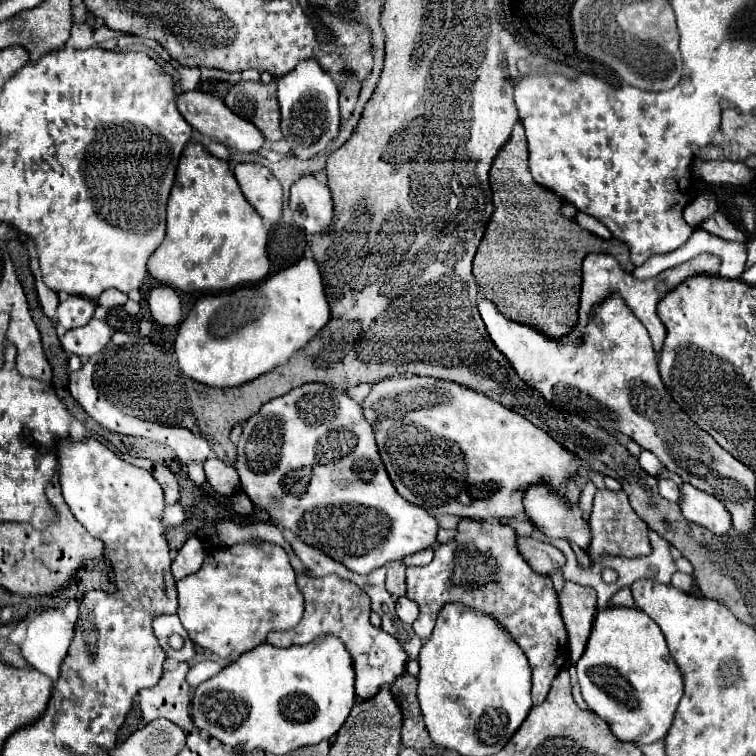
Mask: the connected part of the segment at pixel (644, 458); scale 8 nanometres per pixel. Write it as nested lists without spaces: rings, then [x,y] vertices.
[[[647,450],[641,452],[641,456],[639,456],[639,466],[643,466],[645,472],[651,474],[651,476],[655,476],[655,478],[657,478],[657,476],[661,474],[661,470],[663,470],[663,464],[661,464],[651,452],[647,452]]]

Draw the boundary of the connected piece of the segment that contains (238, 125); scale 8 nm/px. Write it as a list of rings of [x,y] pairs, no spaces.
[[[199,88],[183,92],[177,100],[177,108],[183,114],[183,118],[197,128],[201,134],[225,144],[227,148],[235,148],[239,152],[261,152],[261,148],[265,146],[265,138],[259,132],[259,128],[255,128],[255,124],[239,118],[237,114],[233,114],[225,102],[221,98],[210,93],[203,92]]]

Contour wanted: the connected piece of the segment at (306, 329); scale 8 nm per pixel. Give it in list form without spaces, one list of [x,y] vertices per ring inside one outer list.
[[[305,258],[269,276],[261,286],[257,284],[249,292],[253,294],[251,298],[247,298],[245,306],[243,306],[243,288],[233,290],[233,292],[223,292],[223,294],[207,294],[193,304],[191,312],[179,326],[179,334],[175,340],[175,354],[177,354],[177,362],[183,374],[211,388],[241,386],[285,364],[295,352],[303,350],[309,344],[309,340],[317,336],[331,320],[331,310],[329,310],[329,302],[323,290],[321,272],[313,258]]]

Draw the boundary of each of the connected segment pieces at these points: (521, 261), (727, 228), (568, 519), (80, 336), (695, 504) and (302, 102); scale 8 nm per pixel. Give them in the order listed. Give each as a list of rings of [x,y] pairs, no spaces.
[[[517,122],[513,126],[513,132],[505,146],[495,156],[491,170],[489,170],[489,182],[493,190],[493,214],[487,224],[485,236],[477,248],[477,256],[473,260],[473,272],[477,278],[479,288],[483,290],[485,298],[489,298],[499,312],[503,312],[507,318],[523,324],[531,324],[539,328],[541,332],[547,332],[547,336],[565,336],[577,320],[577,308],[579,308],[579,288],[581,288],[581,262],[585,254],[589,252],[603,252],[613,254],[619,264],[633,272],[635,264],[629,258],[629,248],[621,240],[603,240],[587,230],[583,230],[575,220],[569,220],[561,214],[561,198],[555,196],[553,190],[539,186],[531,172],[529,172],[529,154],[527,154],[527,140],[523,124]]]
[[[717,210],[713,216],[703,220],[701,228],[711,232],[711,234],[715,234],[715,236],[719,236],[719,238],[725,238],[725,240],[745,242],[745,232],[741,232],[737,226],[733,226],[721,210]]]
[[[545,484],[533,486],[525,492],[525,510],[537,528],[553,538],[565,538],[579,548],[591,544],[589,526],[581,520],[581,510],[569,508],[559,494],[551,494]]]
[[[91,318],[89,324],[75,330],[67,330],[61,338],[61,346],[67,354],[77,354],[83,360],[87,360],[107,346],[113,332],[115,330],[107,322]]]
[[[691,484],[681,486],[681,498],[679,498],[683,516],[689,522],[695,522],[713,534],[725,534],[729,532],[731,524],[731,514],[727,512],[725,504],[717,500],[715,496],[709,496],[707,492],[701,492],[693,488]]]
[[[317,58],[301,60],[289,74],[279,78],[277,98],[281,106],[281,130],[283,138],[291,146],[297,158],[307,160],[327,148],[327,144],[339,132],[339,92],[331,74],[319,64]]]

